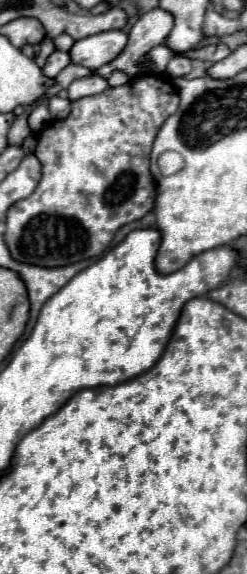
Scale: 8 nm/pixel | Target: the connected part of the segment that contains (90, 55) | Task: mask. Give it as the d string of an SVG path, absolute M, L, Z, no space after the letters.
M123 30L99 32L95 36L83 38L73 44L73 48L69 52L71 62L97 70L103 64L115 60L125 50L125 44L127 44L127 32L123 32Z

